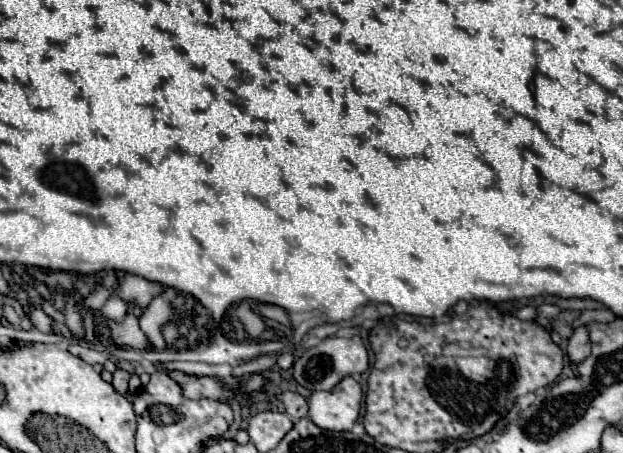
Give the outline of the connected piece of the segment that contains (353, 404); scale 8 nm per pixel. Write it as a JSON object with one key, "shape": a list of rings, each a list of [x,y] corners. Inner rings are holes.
{"shape":[[[346,376],[332,390],[318,390],[310,396],[310,420],[324,430],[352,430],[360,414],[362,388],[352,378]]]}

